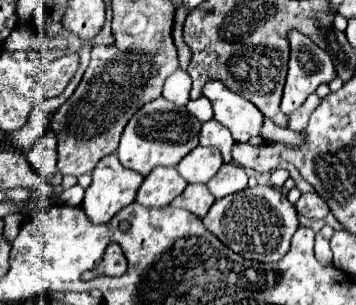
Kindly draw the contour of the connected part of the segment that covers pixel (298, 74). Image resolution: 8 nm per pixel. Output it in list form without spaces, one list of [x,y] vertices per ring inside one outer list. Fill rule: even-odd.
[[[292,30],[288,34],[290,40],[290,68],[284,86],[284,96],[280,110],[282,114],[292,114],[300,104],[320,86],[330,84],[336,78],[336,70],[330,56],[322,56],[322,48],[318,48],[308,36]]]

